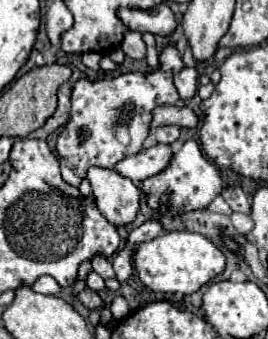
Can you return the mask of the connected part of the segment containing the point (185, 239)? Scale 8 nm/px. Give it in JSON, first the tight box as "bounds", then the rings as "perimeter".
{"bounds":[134,230,226,294],"perimeter":[[[172,230],[164,232],[162,236],[142,242],[134,254],[134,270],[138,278],[154,292],[164,294],[192,294],[212,278],[216,278],[226,266],[226,258],[222,250],[218,250],[206,236],[186,232],[186,230]]]}

